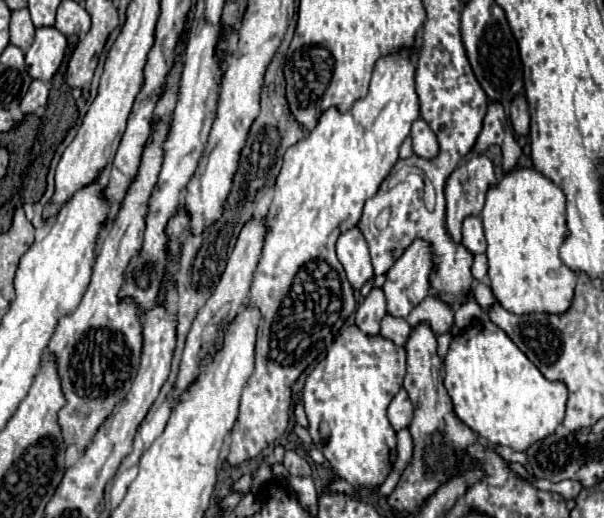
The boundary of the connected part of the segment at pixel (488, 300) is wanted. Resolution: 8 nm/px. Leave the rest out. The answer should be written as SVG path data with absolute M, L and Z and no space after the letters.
M480 282L480 292L476 294L476 302L482 306L482 310L490 310L492 306L494 306L494 296L492 296L492 292Z

